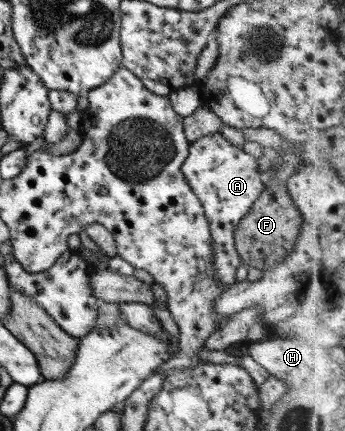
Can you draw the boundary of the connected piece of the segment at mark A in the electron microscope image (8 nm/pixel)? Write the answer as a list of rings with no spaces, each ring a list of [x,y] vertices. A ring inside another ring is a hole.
[[[218,131],[189,142],[185,161],[180,167],[184,179],[203,207],[213,245],[213,278],[219,284],[234,282],[236,267],[241,264],[233,245],[233,233],[236,224],[248,213],[264,188],[262,175],[257,169],[256,159],[232,146]]]

